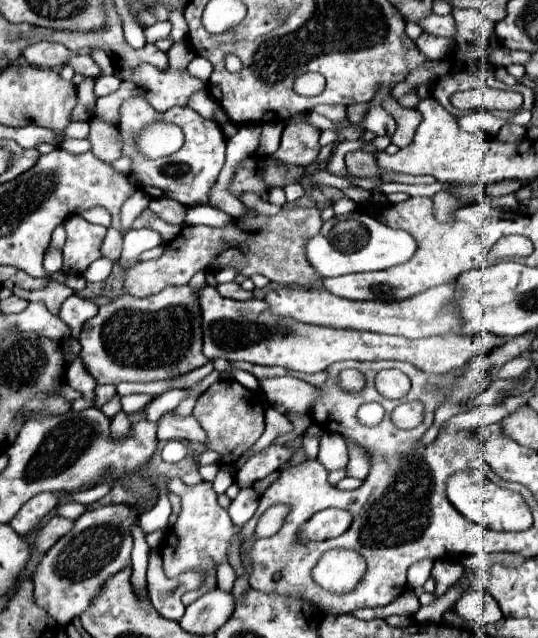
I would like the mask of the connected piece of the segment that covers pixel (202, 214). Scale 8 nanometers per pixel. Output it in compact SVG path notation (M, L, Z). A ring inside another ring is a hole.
M188 206L186 208L186 224L208 224L208 226L224 226L230 216L212 208L212 206Z

